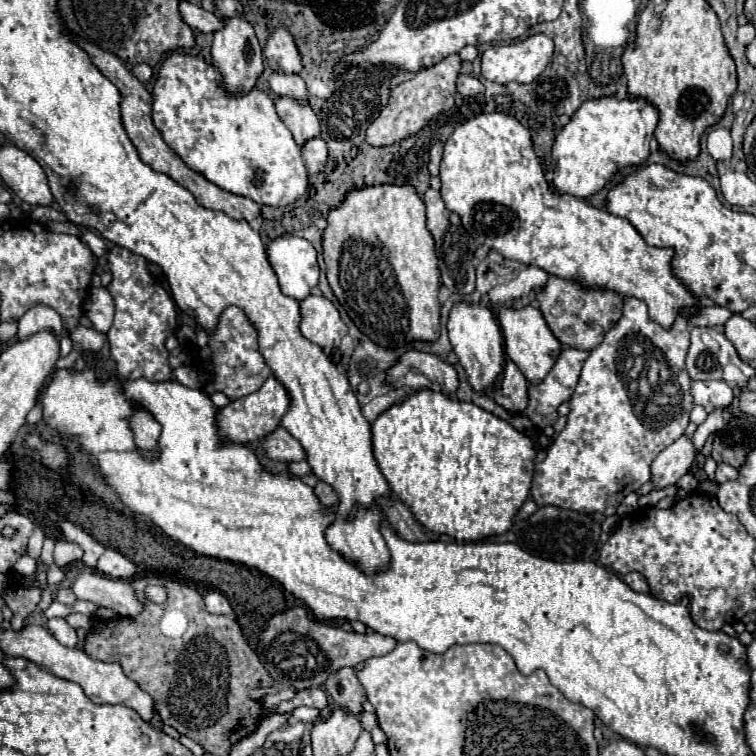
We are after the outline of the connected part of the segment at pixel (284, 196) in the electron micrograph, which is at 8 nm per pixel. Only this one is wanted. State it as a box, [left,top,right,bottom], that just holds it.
[153,53,307,207]

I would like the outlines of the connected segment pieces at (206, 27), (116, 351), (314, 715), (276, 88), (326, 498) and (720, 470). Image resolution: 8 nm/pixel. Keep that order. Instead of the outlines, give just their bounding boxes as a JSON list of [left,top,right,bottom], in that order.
[[179,1,223,33],[107,247,177,383],[289,707,321,725],[269,73,307,101],[313,481,337,507],[715,463,739,483]]

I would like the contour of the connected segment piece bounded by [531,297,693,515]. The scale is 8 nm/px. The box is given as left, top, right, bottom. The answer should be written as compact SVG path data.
M631 297L625 301L621 319L583 363L579 385L567 401L569 415L565 429L549 447L547 457L535 465L531 493L539 507L557 505L579 513L599 511L603 515L613 515L625 495L637 491L649 481L651 461L659 451L677 441L689 425L693 397L691 379L685 369L687 349L689 323L683 317L677 317L671 329L663 329L649 319L647 305L641 299Z

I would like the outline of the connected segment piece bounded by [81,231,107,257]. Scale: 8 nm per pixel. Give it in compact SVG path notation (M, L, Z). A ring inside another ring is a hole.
M85 231L85 233L81 233L81 239L91 247L91 251L93 251L97 257L101 257L101 255L107 253L107 245L105 245L105 241L103 241L97 233Z

